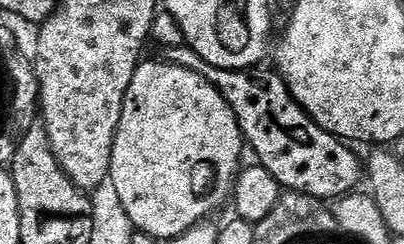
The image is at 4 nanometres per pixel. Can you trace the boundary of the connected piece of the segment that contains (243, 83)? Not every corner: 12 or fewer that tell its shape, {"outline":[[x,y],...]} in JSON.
{"outline":[[188,44],[163,60],[230,103],[247,148],[285,190],[351,193],[362,161],[271,68],[219,69]]}

